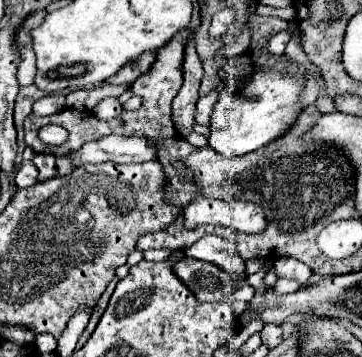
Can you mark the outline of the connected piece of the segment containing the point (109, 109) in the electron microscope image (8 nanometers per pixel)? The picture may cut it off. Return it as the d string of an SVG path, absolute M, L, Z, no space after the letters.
M107 97L100 101L100 104L97 104L92 112L99 119L107 121L114 118L114 116L118 116L120 112L124 112L124 108L117 97Z

